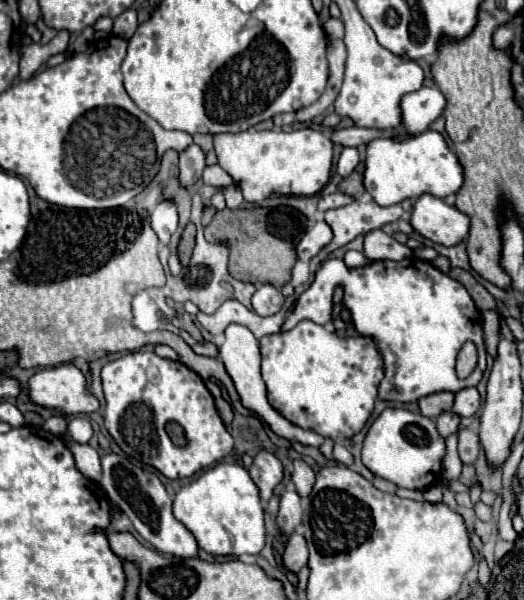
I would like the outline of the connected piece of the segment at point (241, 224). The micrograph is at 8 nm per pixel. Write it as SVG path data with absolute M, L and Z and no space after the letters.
M252 208L252 210L220 210L212 218L212 222L204 228L204 236L210 242L228 240L230 242L230 274L236 276L236 280L250 282L250 284L272 284L276 288L282 288L290 280L290 270L296 262L296 242L300 242L306 228L306 218L292 208Z

